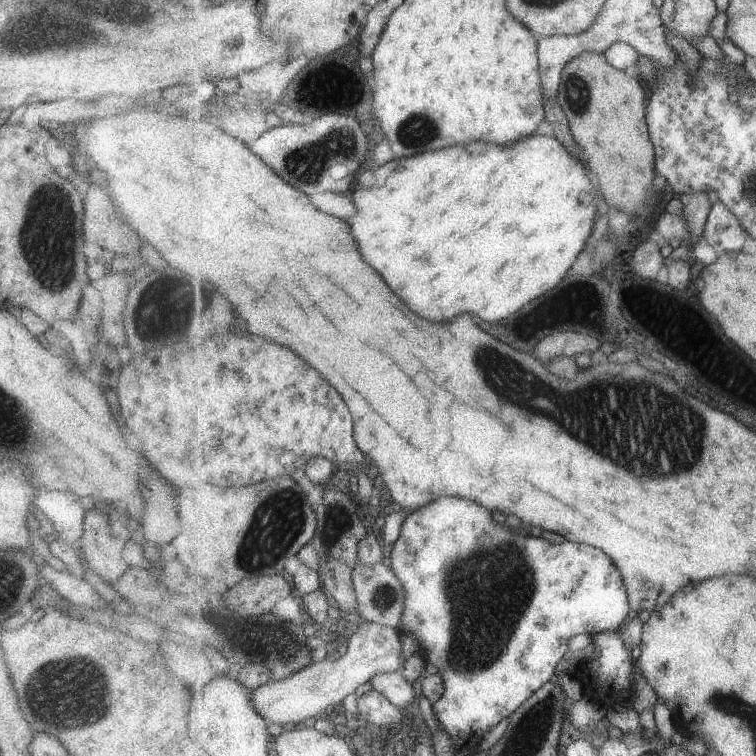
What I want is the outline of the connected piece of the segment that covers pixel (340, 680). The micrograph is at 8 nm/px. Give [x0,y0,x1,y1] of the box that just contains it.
[253,620,404,727]

